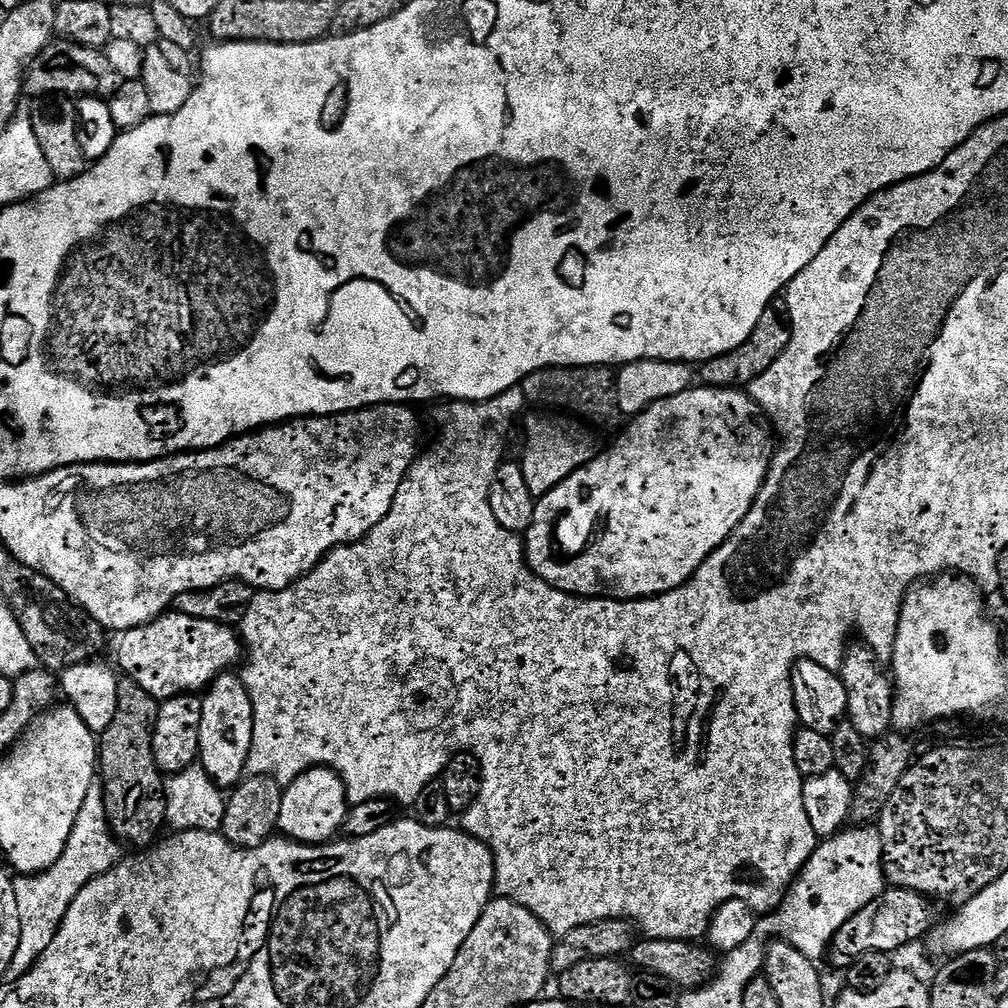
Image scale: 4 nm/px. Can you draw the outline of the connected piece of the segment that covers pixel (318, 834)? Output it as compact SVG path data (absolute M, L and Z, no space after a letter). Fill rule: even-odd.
M312 768L287 785L283 793L278 828L287 839L301 846L319 846L329 843L341 831L350 805L344 783L332 769Z

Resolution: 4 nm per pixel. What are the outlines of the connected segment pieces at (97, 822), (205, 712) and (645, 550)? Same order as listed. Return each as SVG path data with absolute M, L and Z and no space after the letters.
M93 782L90 790L86 790L86 802L82 802L82 810L78 810L78 818L74 822L74 830L70 830L70 838L58 858L58 862L51 864L45 872L39 874L20 874L15 877L17 880L12 884L12 892L16 895L14 916L18 921L20 941L18 942L18 950L14 954L14 958L3 977L5 981L15 982L22 979L36 965L36 959L44 953L46 946L50 946L54 934L60 929L60 924L66 918L66 910L70 910L74 898L78 898L80 891L91 880L98 878L102 874L106 874L115 864L120 863L122 853L120 853L119 847L121 848L121 845L118 843L116 837L112 835L112 829L108 827L108 815L104 809L103 787L99 783Z
M217 678L207 689L198 707L200 755L198 763L222 790L232 790L245 779L252 745L252 703L239 679Z
M699 387L692 388L689 392L678 393L679 391L677 391L666 399L652 404L639 416L629 419L624 437L605 456L597 455L570 478L563 480L553 492L539 497L532 525L528 527L526 533L526 560L532 571L547 584L552 585L557 593L571 594L576 598L615 598L626 601L655 598L664 592L681 588L686 581L695 576L702 566L702 562L706 562L706 558L711 556L714 550L718 550L718 546L722 546L722 542L726 542L728 537L736 531L736 527L750 514L764 485L764 479L768 477L769 429L767 427L764 429L756 421L757 413L754 411L754 401L751 395L744 393L743 396L740 393L743 391L740 390Z

